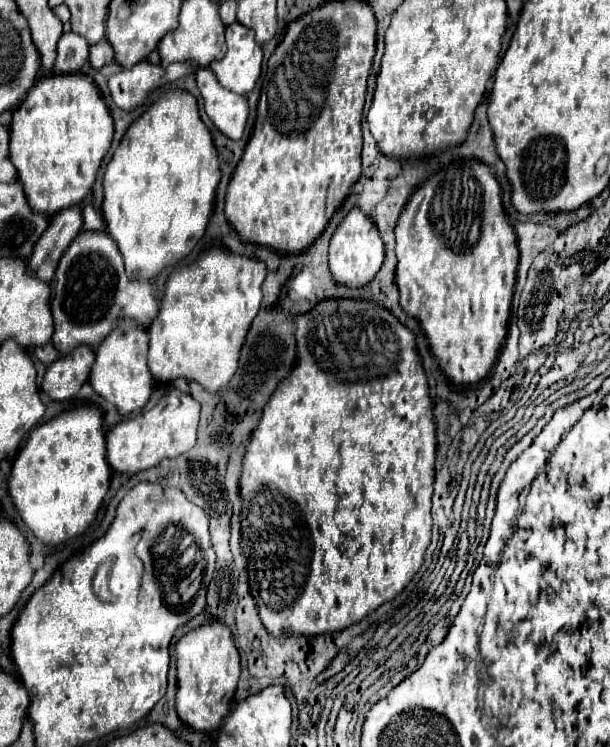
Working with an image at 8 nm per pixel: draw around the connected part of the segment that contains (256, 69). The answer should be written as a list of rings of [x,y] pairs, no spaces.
[[[237,21],[227,25],[225,39],[229,47],[227,55],[219,61],[213,61],[211,71],[225,89],[247,95],[253,91],[261,75],[263,63],[261,45],[257,45],[253,31],[245,29]]]

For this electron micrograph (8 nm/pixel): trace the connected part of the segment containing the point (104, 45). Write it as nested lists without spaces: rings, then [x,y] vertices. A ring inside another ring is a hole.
[[[101,39],[99,43],[89,47],[89,63],[91,63],[91,67],[101,69],[111,61],[113,61],[113,49],[105,39]]]

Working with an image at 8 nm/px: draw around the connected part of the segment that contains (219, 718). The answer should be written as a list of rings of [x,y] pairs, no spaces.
[[[211,623],[183,635],[175,647],[177,653],[177,713],[183,723],[195,731],[217,731],[231,709],[239,681],[239,651],[229,627]]]

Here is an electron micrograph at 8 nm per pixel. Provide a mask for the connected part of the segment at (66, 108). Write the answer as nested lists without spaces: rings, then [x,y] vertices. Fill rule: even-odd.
[[[73,73],[37,79],[13,115],[9,145],[9,159],[17,169],[29,207],[51,219],[63,209],[81,205],[91,193],[111,139],[111,113],[87,77]]]

